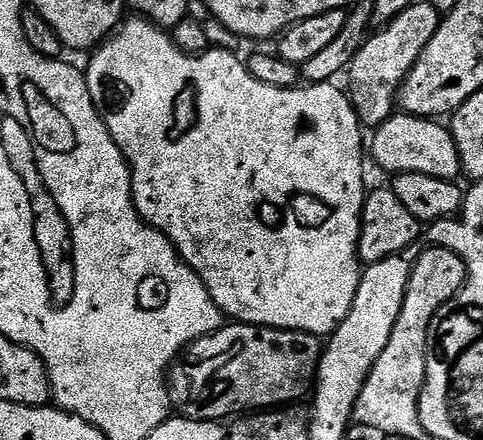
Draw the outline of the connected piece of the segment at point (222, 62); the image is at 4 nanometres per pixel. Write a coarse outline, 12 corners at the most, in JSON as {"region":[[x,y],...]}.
{"region":[[143,18],[91,53],[138,214],[225,317],[360,285],[349,93]]}

